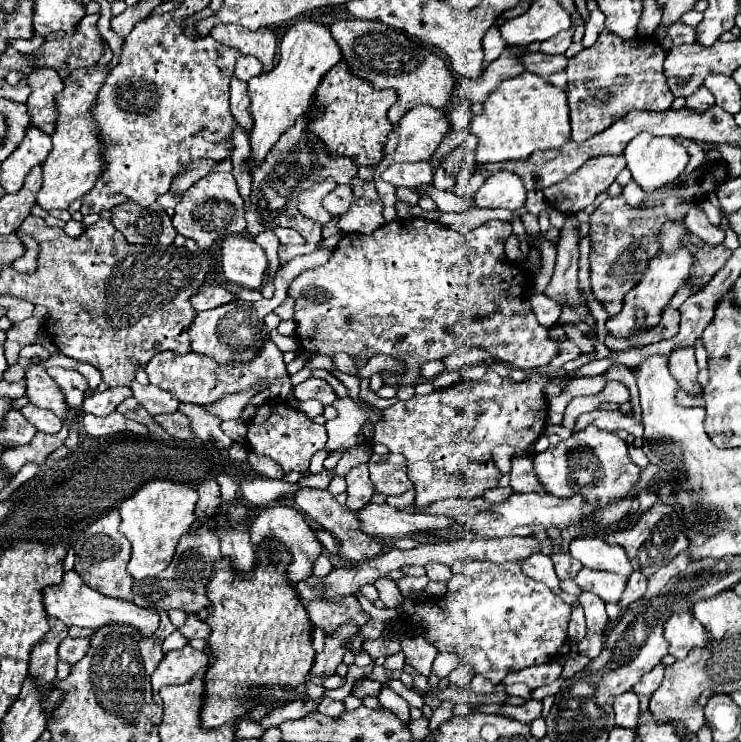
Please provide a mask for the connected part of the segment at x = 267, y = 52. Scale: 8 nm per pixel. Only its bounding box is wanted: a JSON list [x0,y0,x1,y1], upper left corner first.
[211,24,277,72]

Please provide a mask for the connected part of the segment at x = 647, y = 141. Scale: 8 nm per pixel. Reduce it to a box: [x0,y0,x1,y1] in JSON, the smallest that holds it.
[625,132,687,192]

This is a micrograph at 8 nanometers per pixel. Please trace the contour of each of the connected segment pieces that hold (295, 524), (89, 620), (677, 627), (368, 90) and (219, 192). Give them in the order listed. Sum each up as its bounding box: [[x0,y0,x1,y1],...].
[[249,506,323,582],[43,570,159,638],[665,614,713,658],[309,62,397,166],[173,172,245,250]]

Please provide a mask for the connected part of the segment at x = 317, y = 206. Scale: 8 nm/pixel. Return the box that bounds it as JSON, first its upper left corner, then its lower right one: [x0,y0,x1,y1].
[297,180,337,225]

